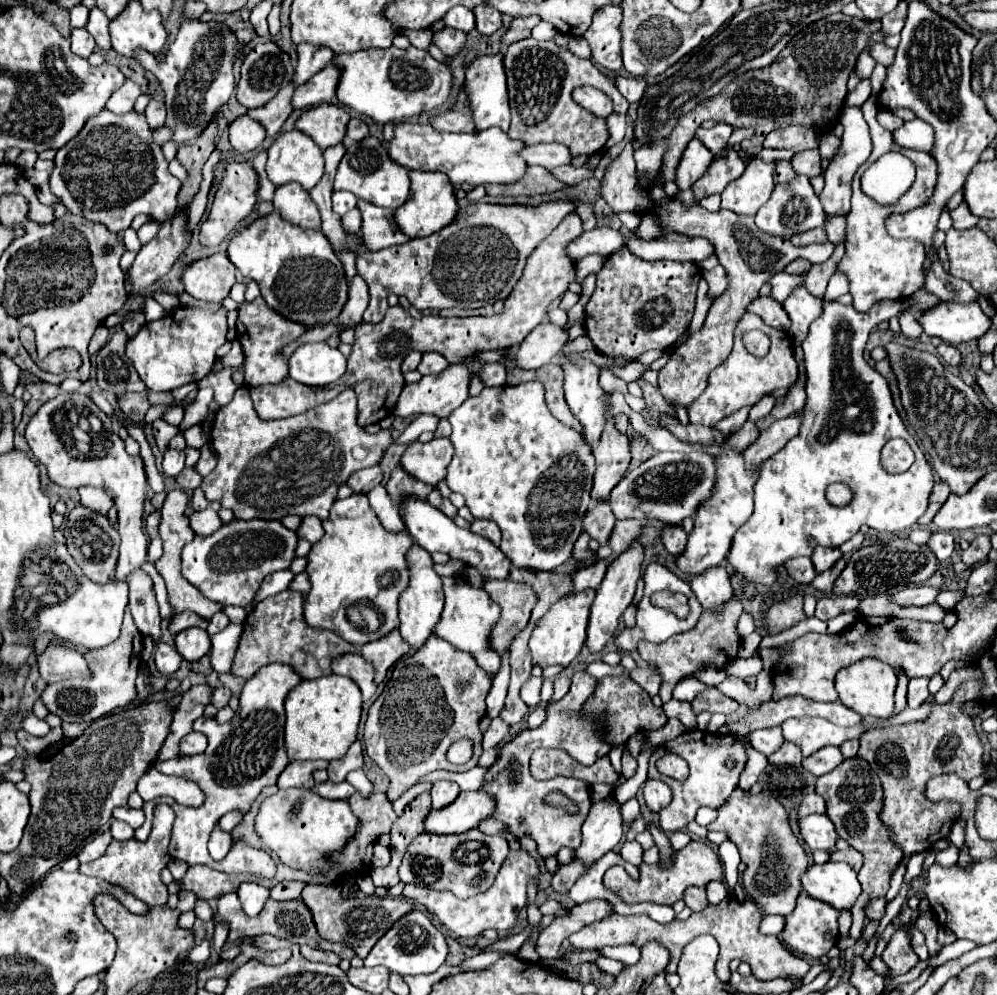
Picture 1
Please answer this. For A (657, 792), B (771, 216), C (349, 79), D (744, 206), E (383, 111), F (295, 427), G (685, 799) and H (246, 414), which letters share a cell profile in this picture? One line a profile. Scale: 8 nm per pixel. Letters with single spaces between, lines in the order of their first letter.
A
B
C E
D
F H
G

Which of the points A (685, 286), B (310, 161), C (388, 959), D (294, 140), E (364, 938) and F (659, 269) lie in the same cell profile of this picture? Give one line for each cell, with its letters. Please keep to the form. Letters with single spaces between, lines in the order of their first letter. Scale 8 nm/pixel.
A F
B D
C
E

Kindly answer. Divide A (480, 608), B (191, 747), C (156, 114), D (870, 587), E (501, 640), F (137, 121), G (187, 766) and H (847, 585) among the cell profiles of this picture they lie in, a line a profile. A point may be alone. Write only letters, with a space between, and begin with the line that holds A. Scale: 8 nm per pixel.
A
B
C
D H
E
F
G

